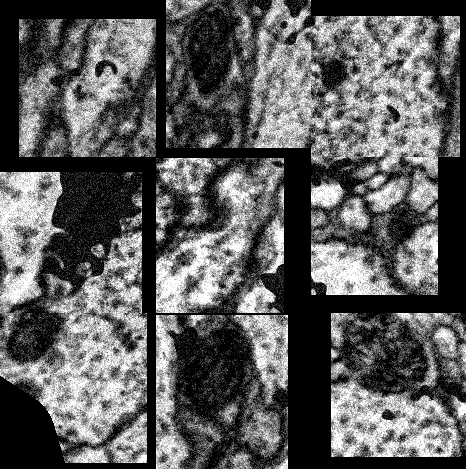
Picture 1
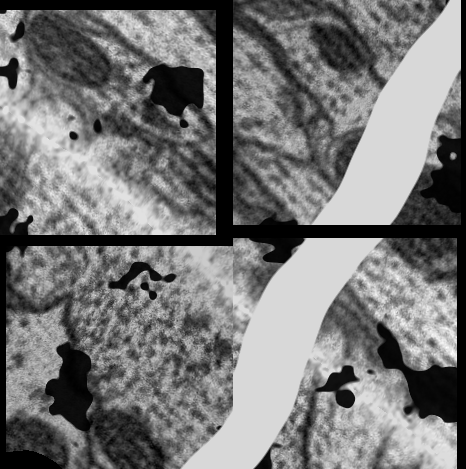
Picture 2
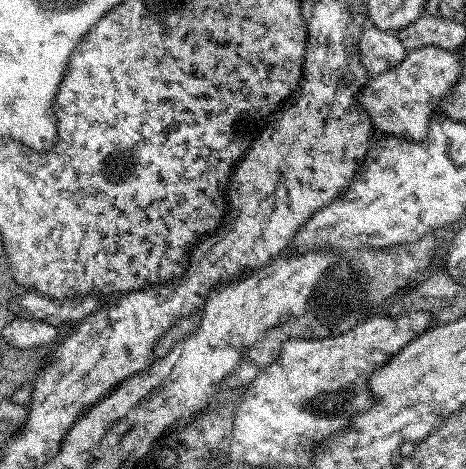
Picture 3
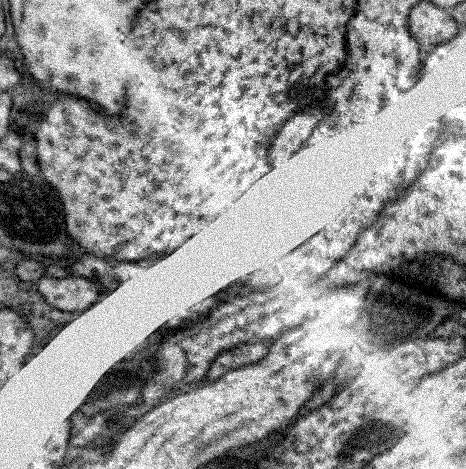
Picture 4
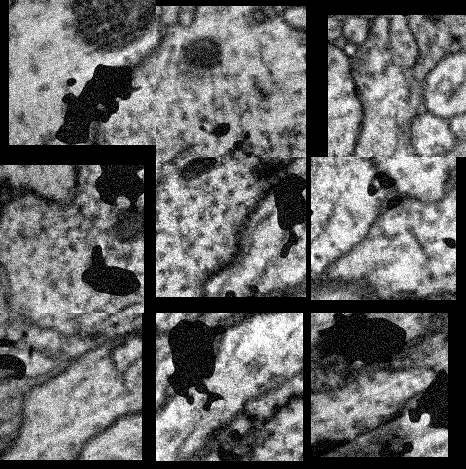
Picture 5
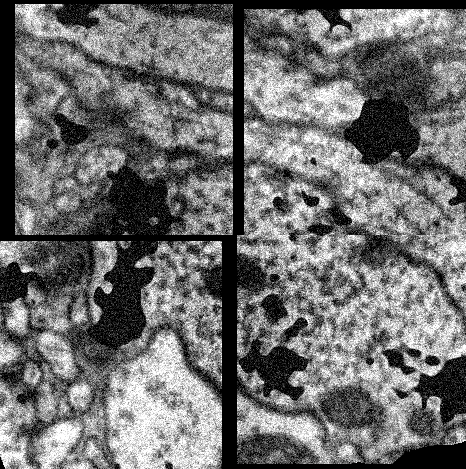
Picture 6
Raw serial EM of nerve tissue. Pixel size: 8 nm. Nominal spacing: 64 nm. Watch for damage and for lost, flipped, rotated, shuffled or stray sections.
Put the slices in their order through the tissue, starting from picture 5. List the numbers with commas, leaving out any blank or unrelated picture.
5, 3, 6, 4, 1, 2

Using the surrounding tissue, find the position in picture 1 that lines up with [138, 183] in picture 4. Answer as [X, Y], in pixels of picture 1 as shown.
[358, 21]

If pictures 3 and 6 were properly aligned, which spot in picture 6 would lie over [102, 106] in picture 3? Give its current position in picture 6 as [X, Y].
[245, 332]

